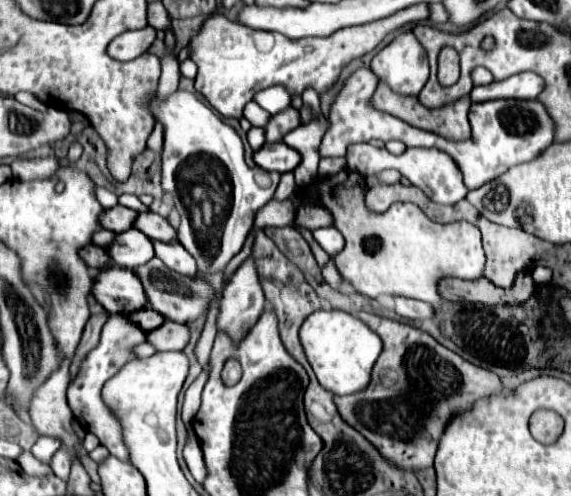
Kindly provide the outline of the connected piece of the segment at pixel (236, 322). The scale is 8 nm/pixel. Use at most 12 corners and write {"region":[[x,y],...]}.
{"region":[[249,256],[223,288],[217,328],[241,338],[265,294]]}

